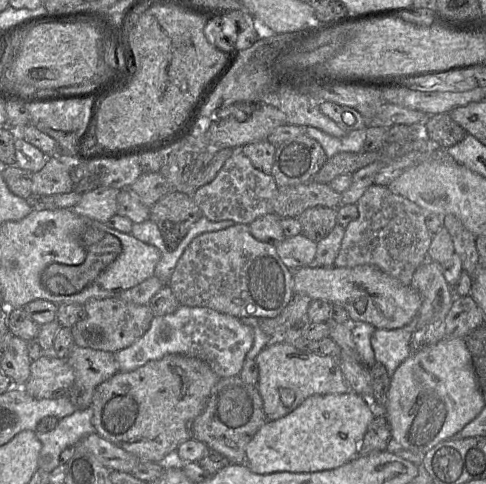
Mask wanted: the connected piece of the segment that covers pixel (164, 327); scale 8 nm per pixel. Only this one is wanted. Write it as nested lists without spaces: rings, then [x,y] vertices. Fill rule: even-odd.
[[[180,305],[171,314],[154,316],[143,336],[114,354],[119,371],[123,372],[133,371],[168,354],[181,354],[205,361],[219,378],[222,378],[240,374],[253,341],[253,329],[243,324],[240,318],[207,307]]]

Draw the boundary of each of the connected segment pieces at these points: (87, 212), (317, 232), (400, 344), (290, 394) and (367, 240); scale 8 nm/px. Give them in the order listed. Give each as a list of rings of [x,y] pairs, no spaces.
[[[97,187],[82,194],[80,202],[73,211],[81,216],[107,223],[117,214],[117,196],[120,190],[109,187]]]
[[[315,207],[305,210],[296,219],[301,225],[302,234],[318,243],[337,225],[338,208]]]
[[[410,325],[396,329],[376,329],[371,337],[375,360],[385,366],[390,377],[396,368],[412,353],[410,340],[413,330]]]
[[[272,341],[259,352],[255,361],[259,368],[256,387],[263,400],[263,409],[268,421],[286,416],[312,395],[338,395],[350,391],[338,358],[332,356],[321,356],[300,350],[286,342]]]
[[[381,185],[368,187],[356,206],[359,215],[345,227],[334,266],[373,265],[401,284],[411,286],[415,270],[428,259],[432,239],[425,223],[425,212],[414,202]]]

